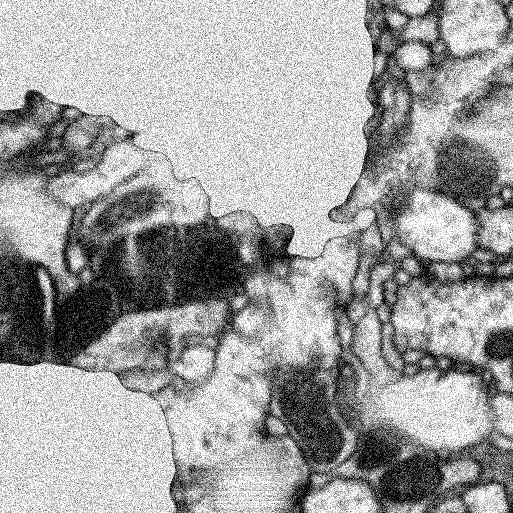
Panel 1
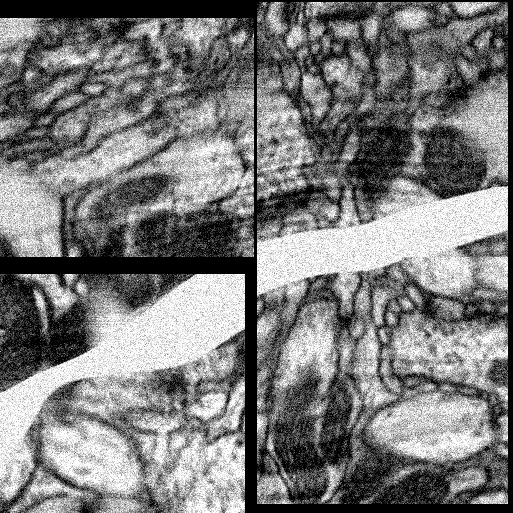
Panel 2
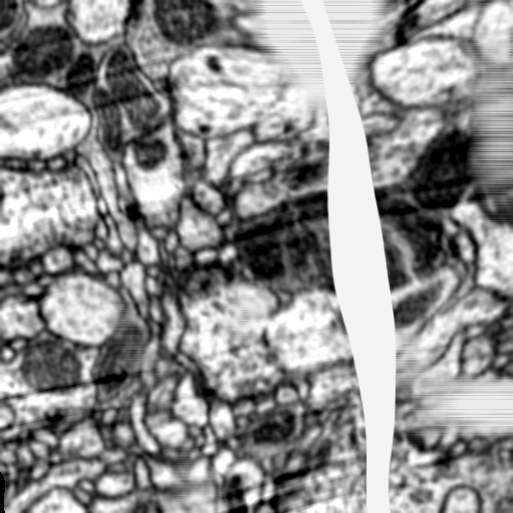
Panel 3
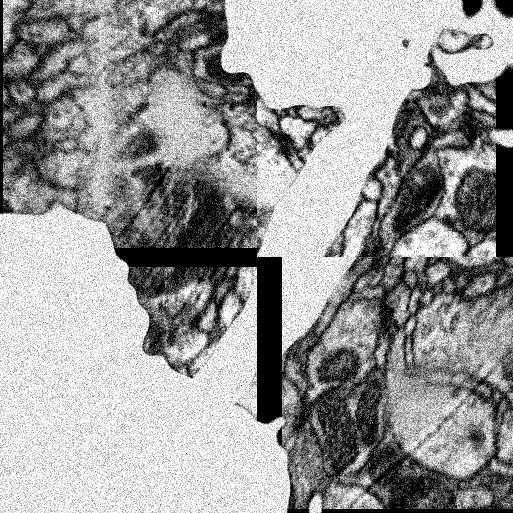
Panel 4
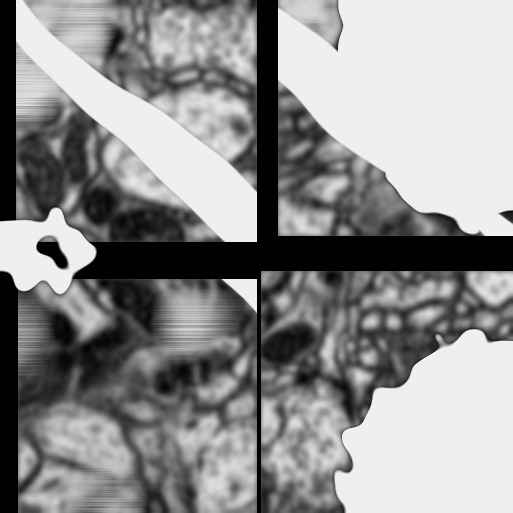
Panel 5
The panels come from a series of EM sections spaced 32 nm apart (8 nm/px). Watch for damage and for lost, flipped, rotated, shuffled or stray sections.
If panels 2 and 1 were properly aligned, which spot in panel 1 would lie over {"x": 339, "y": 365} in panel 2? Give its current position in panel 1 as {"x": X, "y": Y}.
{"x": 343, "y": 346}

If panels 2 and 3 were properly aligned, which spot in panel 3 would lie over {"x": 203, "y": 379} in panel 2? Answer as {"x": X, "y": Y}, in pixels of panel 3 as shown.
{"x": 265, "y": 183}

